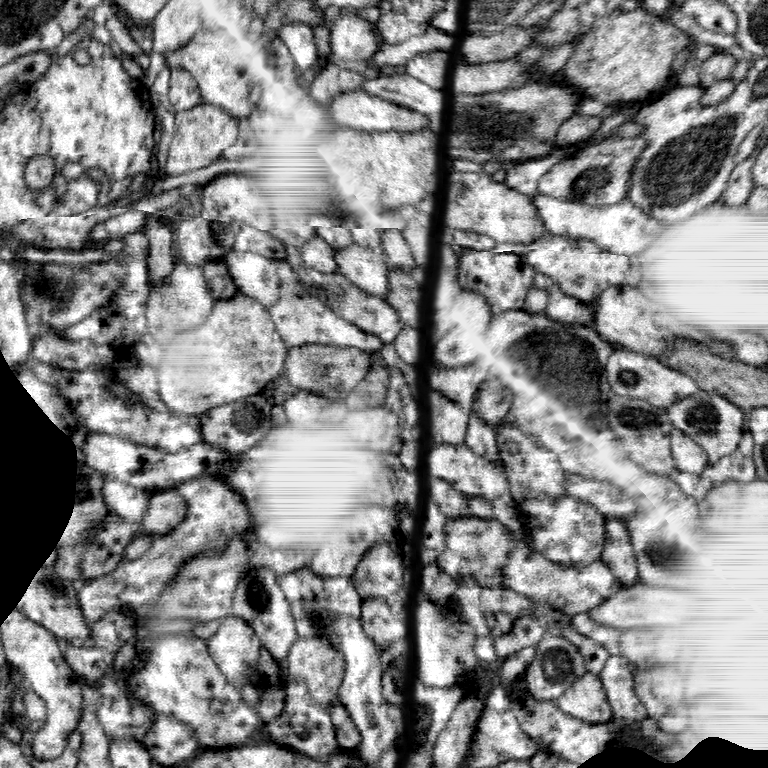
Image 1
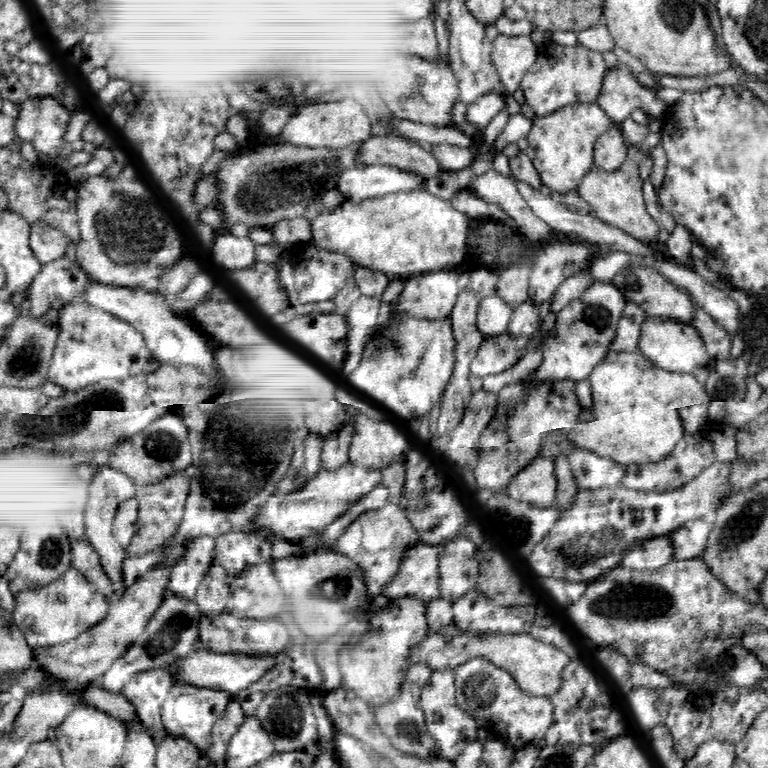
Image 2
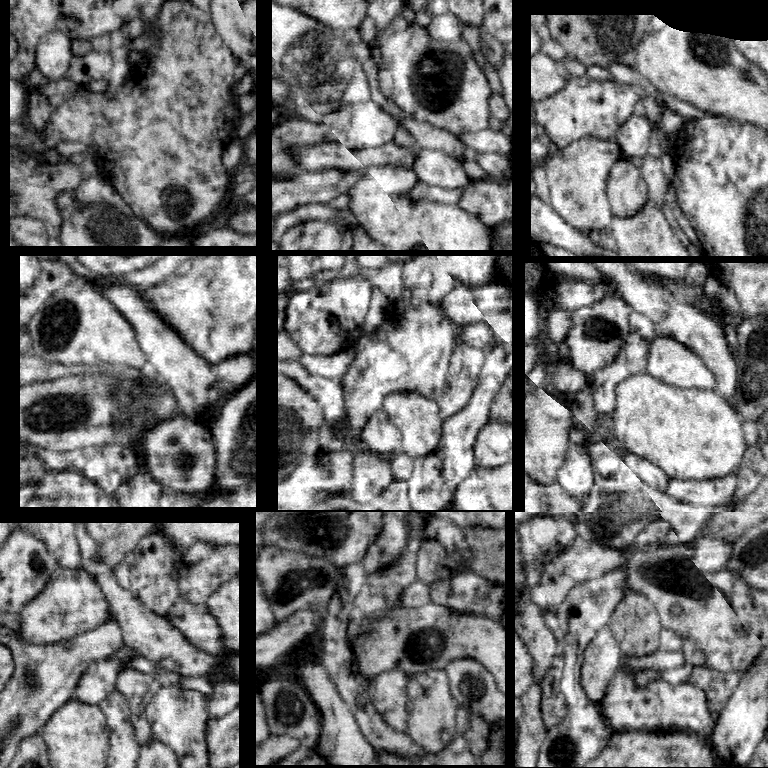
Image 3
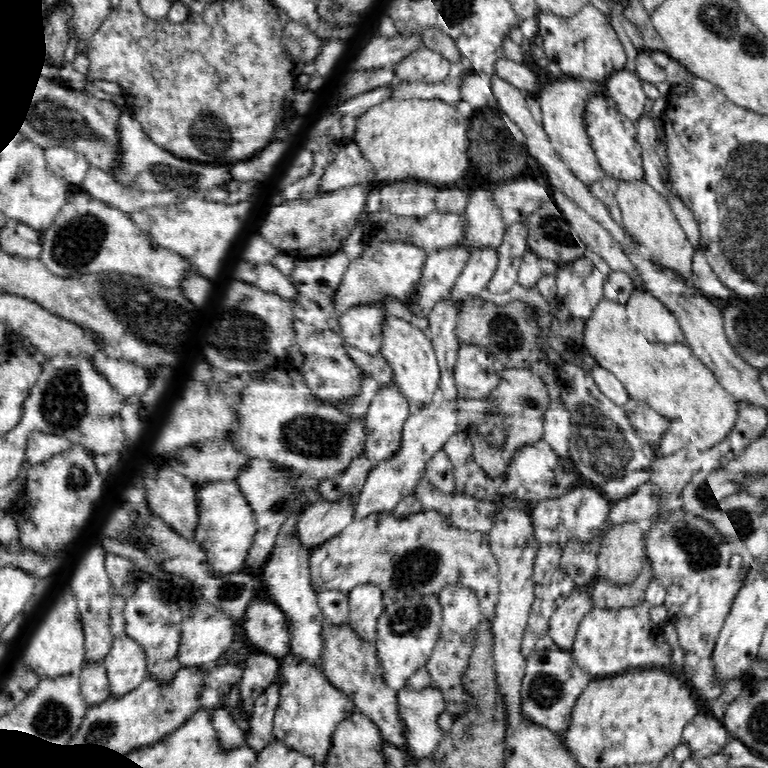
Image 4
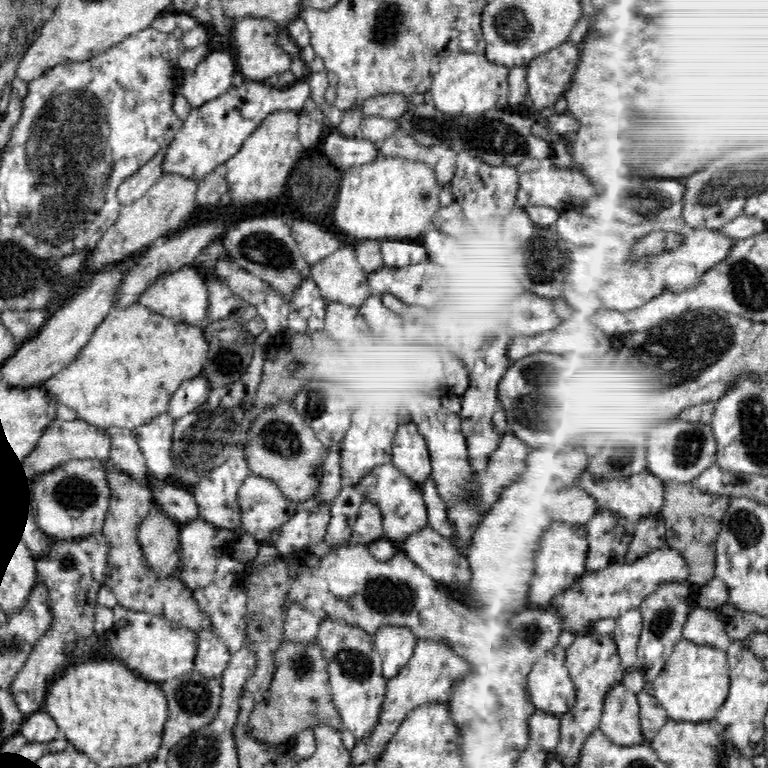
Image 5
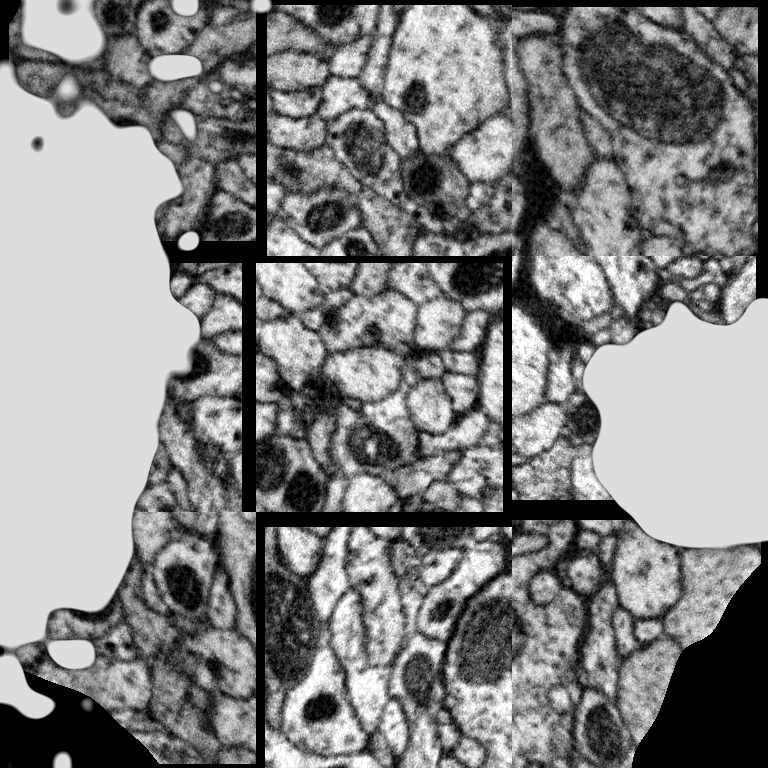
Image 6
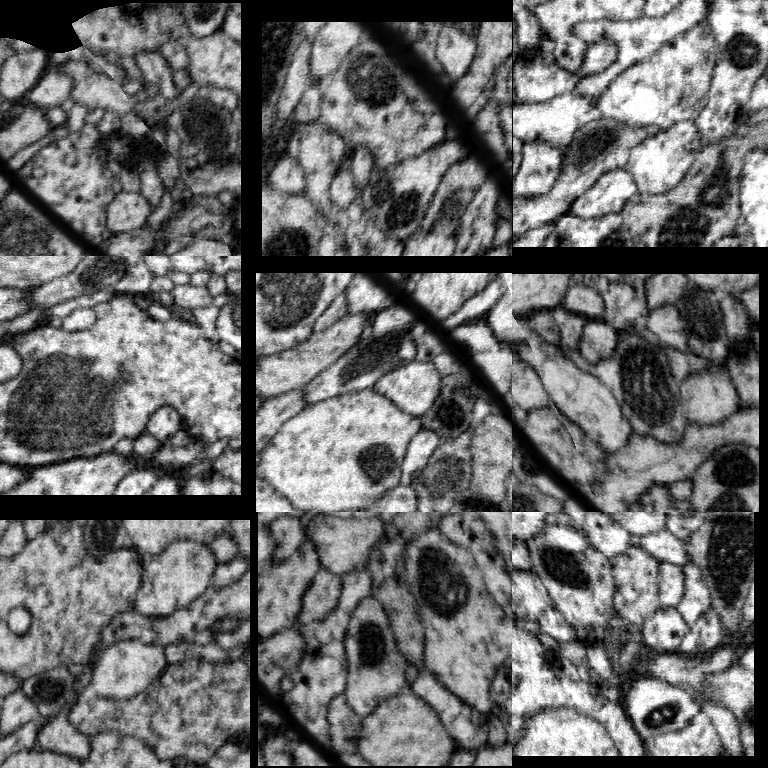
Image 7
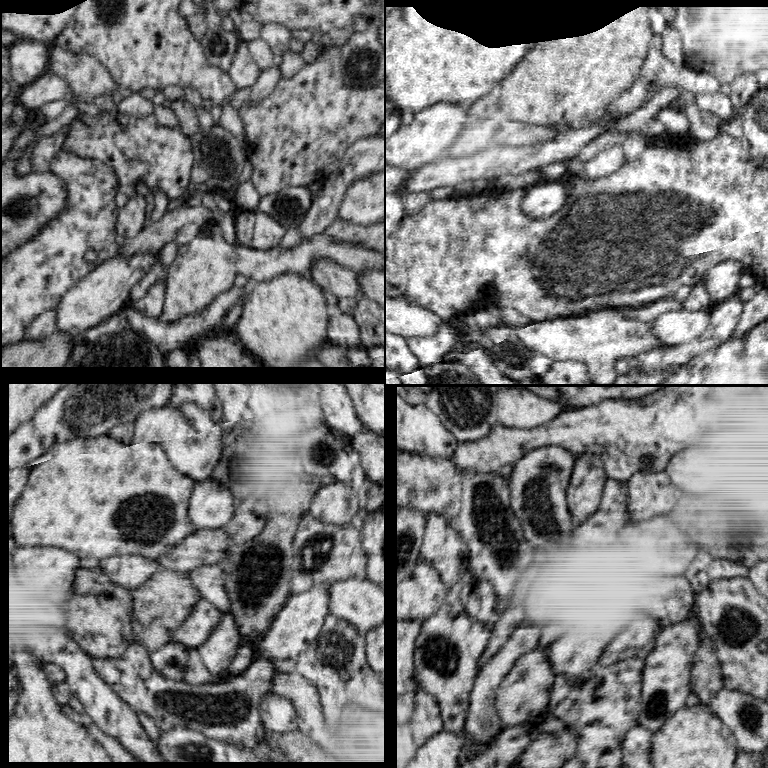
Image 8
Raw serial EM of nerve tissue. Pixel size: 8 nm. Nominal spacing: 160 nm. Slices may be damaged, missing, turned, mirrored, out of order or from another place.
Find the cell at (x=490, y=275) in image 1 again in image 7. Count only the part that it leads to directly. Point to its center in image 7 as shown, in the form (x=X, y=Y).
(x=581, y=299)

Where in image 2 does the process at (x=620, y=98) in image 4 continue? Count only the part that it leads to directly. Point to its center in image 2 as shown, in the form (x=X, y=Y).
(x=619, y=96)

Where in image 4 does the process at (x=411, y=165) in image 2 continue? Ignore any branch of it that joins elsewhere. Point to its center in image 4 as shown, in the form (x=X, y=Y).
(x=419, y=65)

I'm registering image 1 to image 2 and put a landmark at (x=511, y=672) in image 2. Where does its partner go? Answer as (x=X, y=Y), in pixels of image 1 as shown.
(x=370, y=659)

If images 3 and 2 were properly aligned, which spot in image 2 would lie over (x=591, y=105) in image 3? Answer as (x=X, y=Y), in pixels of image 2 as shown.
(x=572, y=80)

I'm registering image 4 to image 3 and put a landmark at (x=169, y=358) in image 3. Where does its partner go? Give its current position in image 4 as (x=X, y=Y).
(x=185, y=283)

